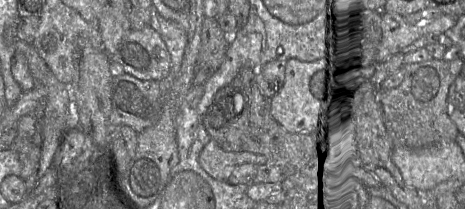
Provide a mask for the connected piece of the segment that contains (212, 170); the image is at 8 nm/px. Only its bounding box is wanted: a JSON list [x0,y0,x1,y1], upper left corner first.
[199,139,267,181]

